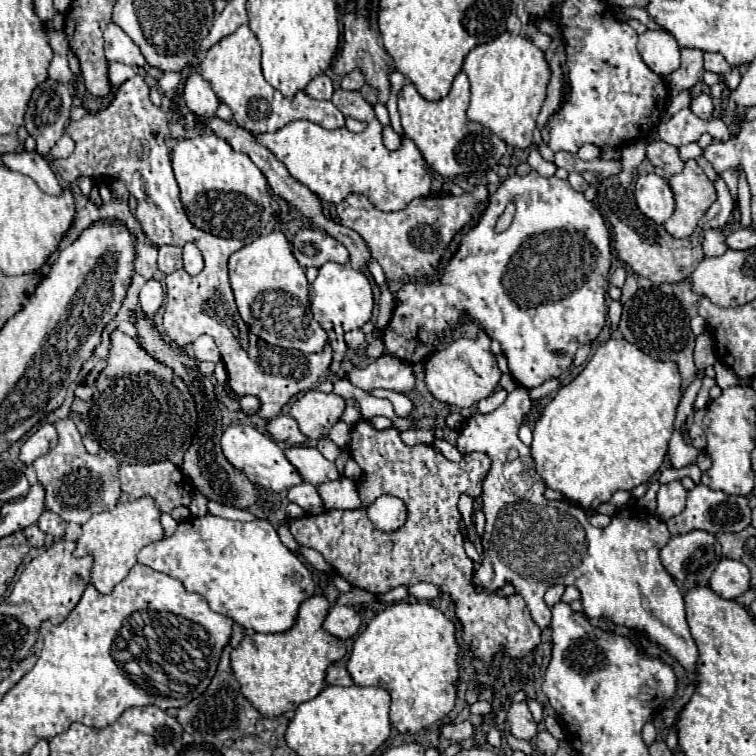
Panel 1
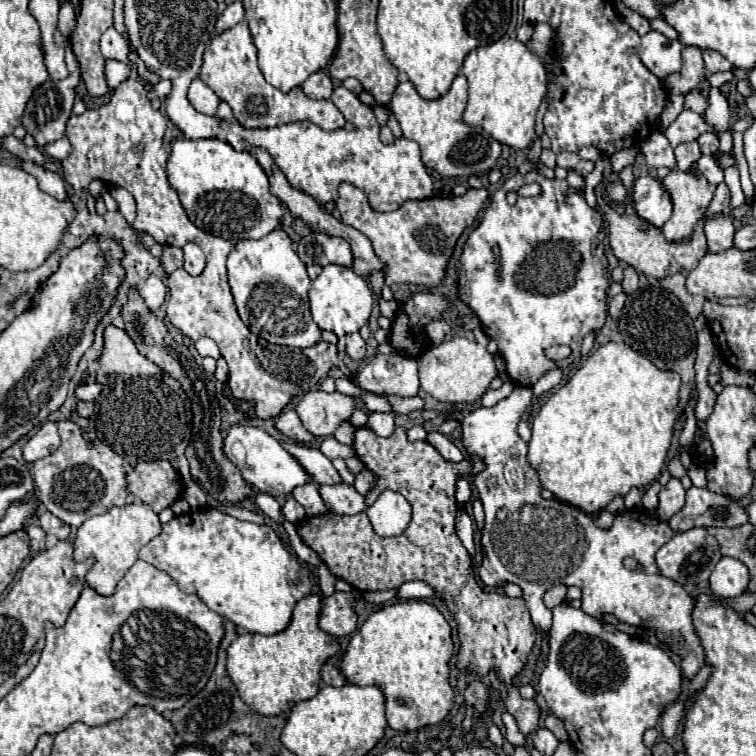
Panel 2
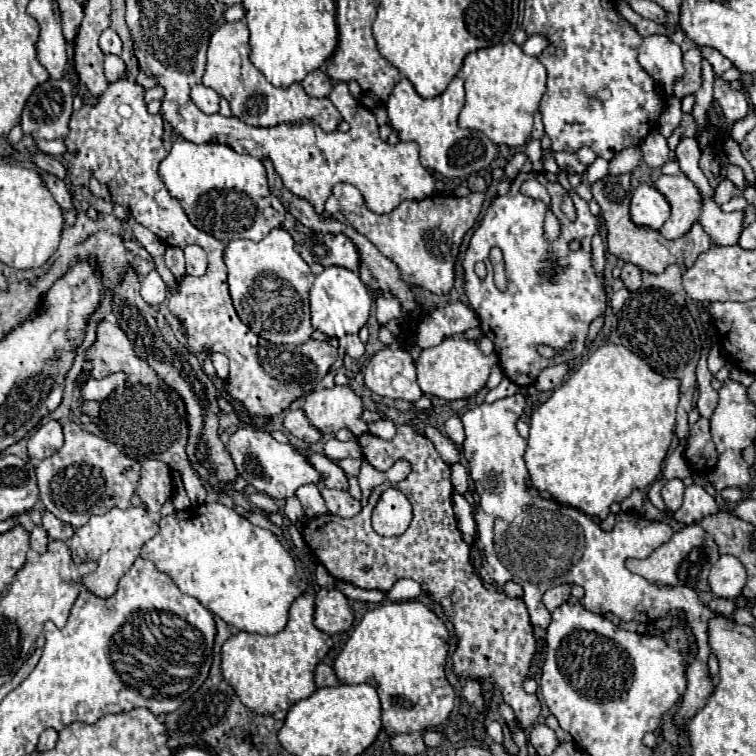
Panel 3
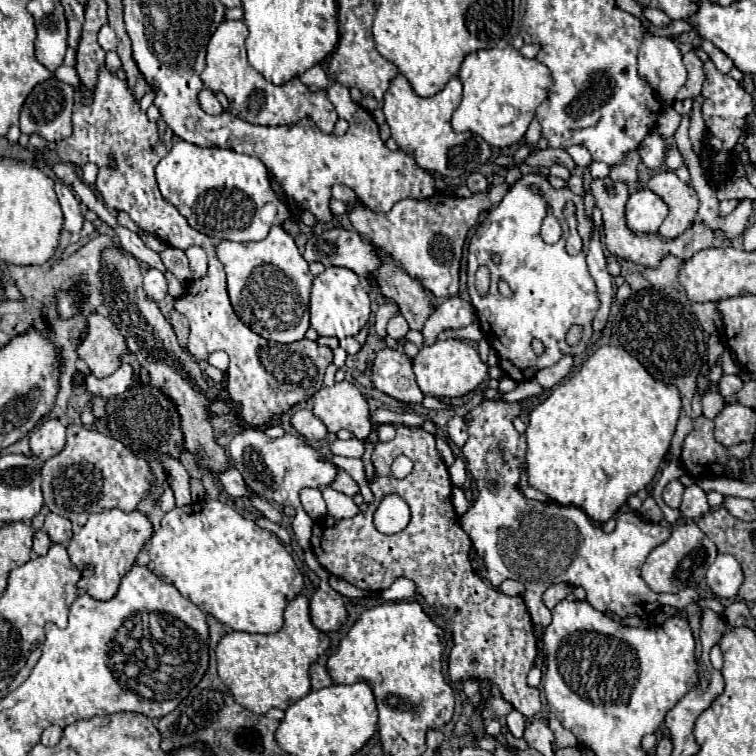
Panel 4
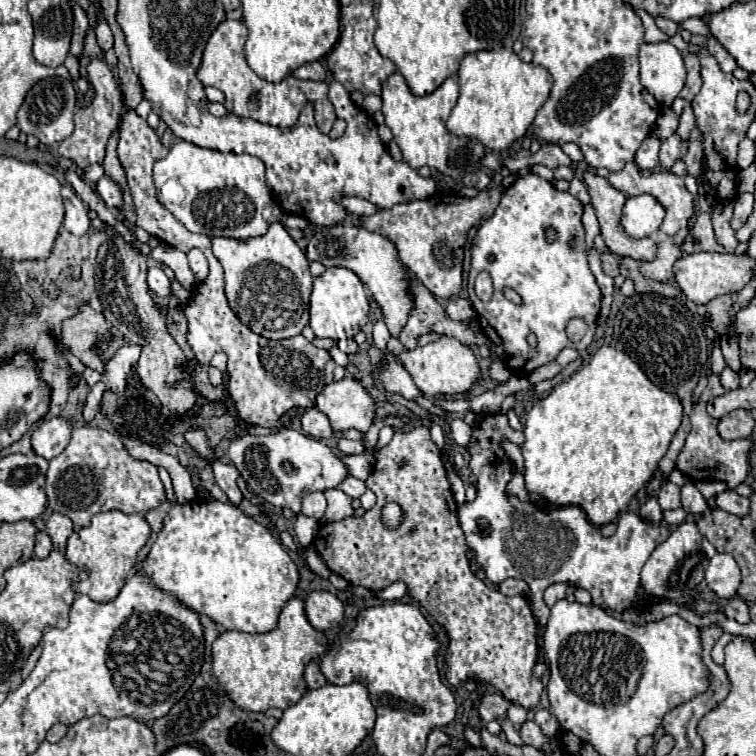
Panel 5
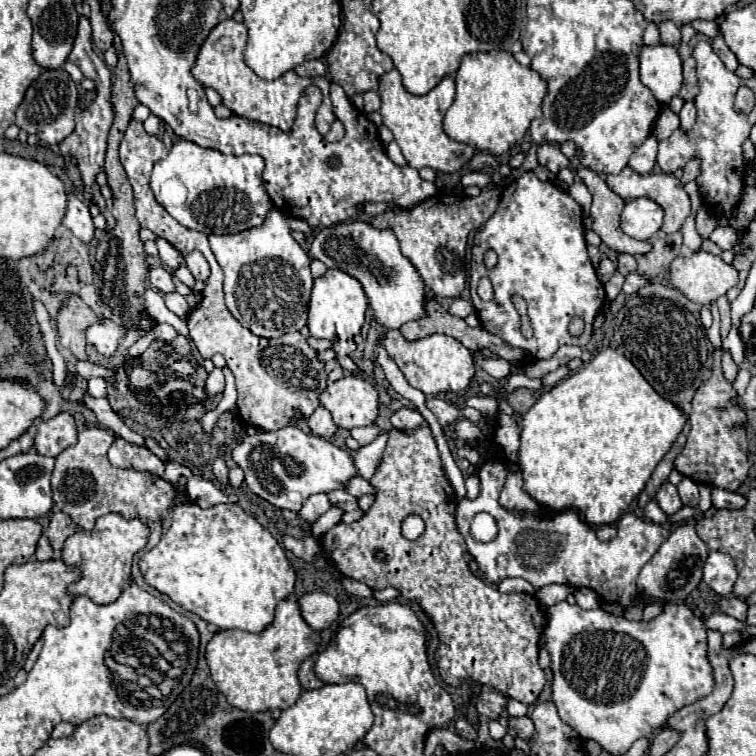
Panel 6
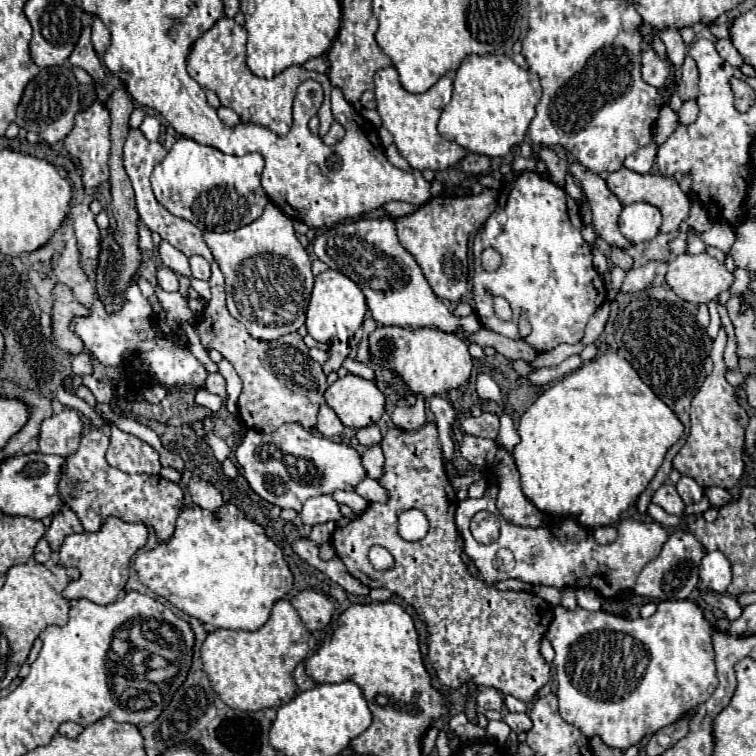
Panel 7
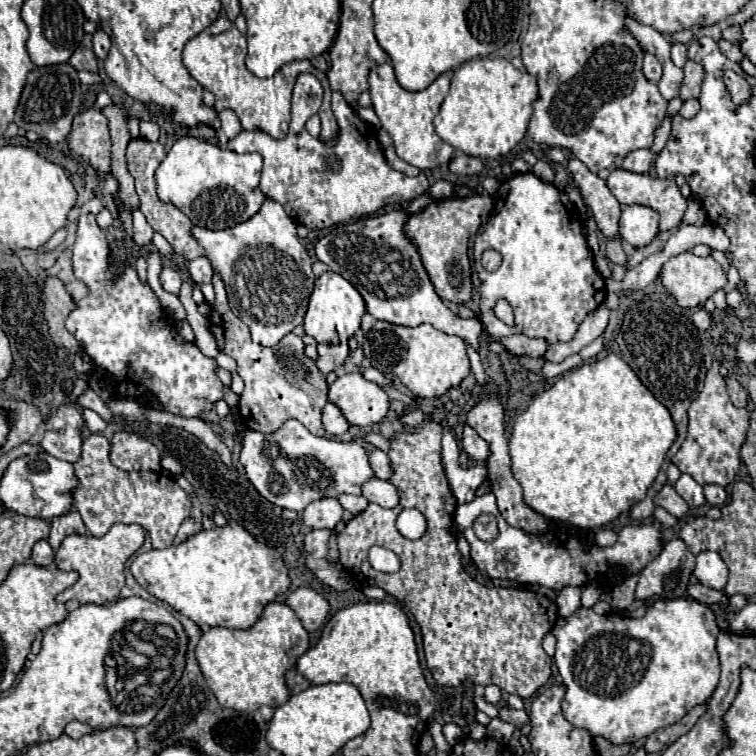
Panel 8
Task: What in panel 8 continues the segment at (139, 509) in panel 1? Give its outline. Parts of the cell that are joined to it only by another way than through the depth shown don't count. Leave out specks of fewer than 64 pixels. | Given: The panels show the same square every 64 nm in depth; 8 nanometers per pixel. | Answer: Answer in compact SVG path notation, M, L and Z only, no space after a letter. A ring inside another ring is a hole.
M114 524L110 526L110 530L102 536L70 536L62 540L62 546L56 552L56 566L60 570L76 570L80 574L80 580L66 588L60 596L64 602L76 598L78 602L86 604L108 604L112 600L118 598L122 586L124 586L124 568L126 568L126 560L144 544L146 538L146 530L142 530L142 526L138 524Z

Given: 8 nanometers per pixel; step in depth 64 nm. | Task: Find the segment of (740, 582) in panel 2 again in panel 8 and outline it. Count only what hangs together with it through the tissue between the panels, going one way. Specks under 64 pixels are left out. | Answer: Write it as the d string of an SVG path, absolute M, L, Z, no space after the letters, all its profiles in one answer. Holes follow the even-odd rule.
M700 552L696 556L696 568L694 576L700 580L702 586L724 590L728 582L728 570L726 562L722 562L722 556L718 552Z

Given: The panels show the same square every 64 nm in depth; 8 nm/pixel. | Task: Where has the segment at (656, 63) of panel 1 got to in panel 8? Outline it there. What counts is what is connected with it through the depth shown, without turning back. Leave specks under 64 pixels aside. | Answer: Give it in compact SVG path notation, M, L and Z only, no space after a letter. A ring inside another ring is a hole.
M650 52L644 54L644 76L646 76L646 80L650 80L654 84L658 84L662 78L662 64Z

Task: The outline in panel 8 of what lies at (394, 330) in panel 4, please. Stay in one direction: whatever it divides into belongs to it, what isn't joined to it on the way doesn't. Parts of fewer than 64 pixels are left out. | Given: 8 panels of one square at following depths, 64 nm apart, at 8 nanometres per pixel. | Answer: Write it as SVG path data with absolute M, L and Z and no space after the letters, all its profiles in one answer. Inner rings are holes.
M392 210L380 216L362 218L348 224L338 224L326 236L316 242L316 256L320 262L336 274L342 274L352 282L366 302L366 310L376 318L400 326L420 326L432 324L434 328L460 336L476 352L480 352L478 336L482 324L478 318L460 318L450 312L444 302L436 296L434 286L420 262L420 256L412 242L402 234L402 224L408 214L402 210Z

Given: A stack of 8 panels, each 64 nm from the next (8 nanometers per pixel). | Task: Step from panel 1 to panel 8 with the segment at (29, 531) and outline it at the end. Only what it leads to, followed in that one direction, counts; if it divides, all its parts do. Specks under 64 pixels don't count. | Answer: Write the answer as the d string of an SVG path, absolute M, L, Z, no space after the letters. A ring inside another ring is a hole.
M40 540L34 544L34 552L32 552L32 560L38 566L50 566L54 560L54 552L50 548L50 544L46 540Z

